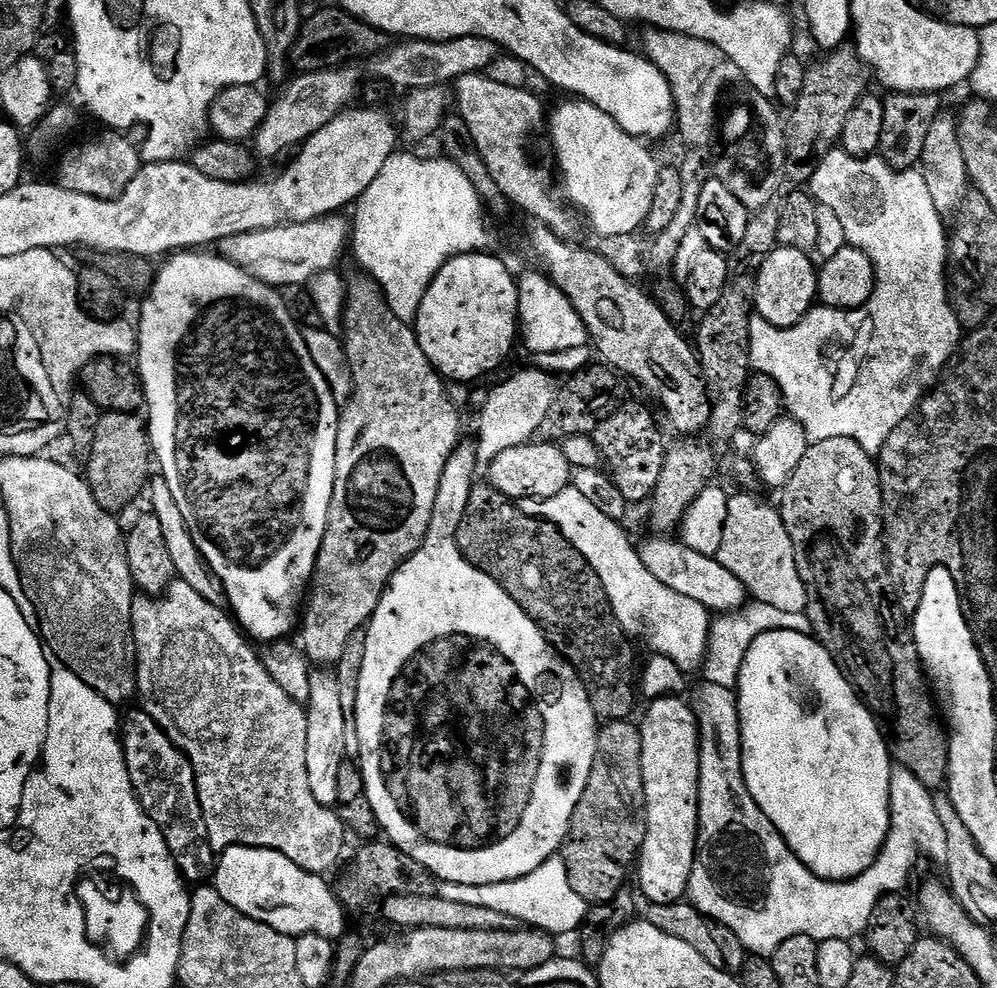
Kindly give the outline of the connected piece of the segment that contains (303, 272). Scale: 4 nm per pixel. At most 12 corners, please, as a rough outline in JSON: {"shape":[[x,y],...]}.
{"shape":[[333,214],[243,232],[218,252],[277,290],[333,271],[350,224]]}

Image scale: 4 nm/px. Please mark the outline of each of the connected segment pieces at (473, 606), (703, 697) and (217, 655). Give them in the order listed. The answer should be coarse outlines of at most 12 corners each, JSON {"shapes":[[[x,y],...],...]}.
{"shapes":[[[476,444],[366,625],[379,831],[445,884],[563,849],[598,717],[460,552]],[[705,682],[690,903],[751,955],[855,941],[946,861],[933,789],[892,775],[892,830],[818,878],[746,786],[737,693]],[[179,578],[132,602],[143,711],[213,853],[328,871],[308,713]]]}

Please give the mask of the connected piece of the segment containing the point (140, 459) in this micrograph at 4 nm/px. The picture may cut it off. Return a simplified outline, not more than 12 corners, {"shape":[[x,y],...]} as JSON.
{"shape":[[104,412],[86,479],[102,510],[120,513],[147,487],[145,423]]}

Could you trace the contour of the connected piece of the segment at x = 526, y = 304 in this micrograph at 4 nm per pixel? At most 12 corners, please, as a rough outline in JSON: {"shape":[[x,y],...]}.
{"shape":[[543,271],[518,280],[519,331],[532,354],[589,343]]}

